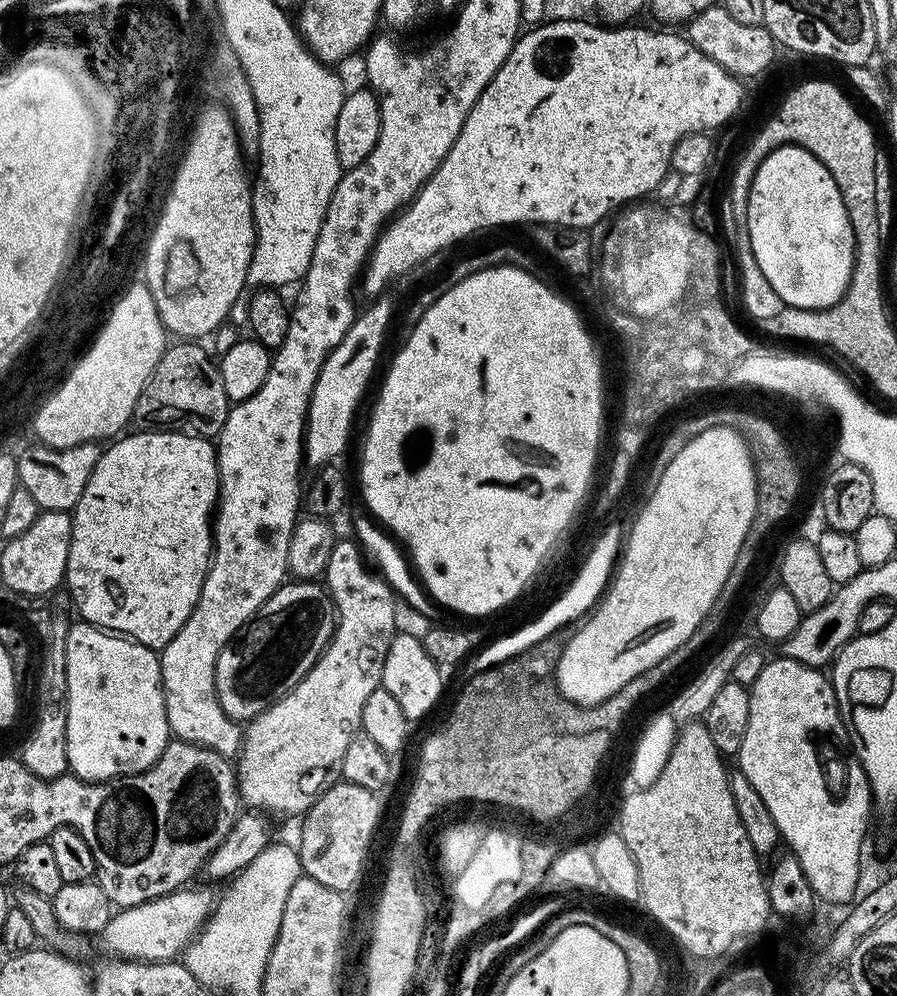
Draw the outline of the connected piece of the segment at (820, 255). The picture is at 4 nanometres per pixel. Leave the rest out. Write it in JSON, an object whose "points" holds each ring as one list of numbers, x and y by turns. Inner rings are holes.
{"points":[[787,144,781,148,775,148,758,166,754,174,752,189,748,195,748,233,750,234,750,247,754,250,754,258,761,268,762,274,766,274,766,279,770,286,774,286,774,294,778,294,781,305,789,308,829,308,834,306,844,296,844,291,848,288,848,283,852,277,852,262,856,258,856,243,852,237,852,227,850,218,846,214,846,206,842,202,842,194,826,166,810,154,810,150,800,148,796,144]]}

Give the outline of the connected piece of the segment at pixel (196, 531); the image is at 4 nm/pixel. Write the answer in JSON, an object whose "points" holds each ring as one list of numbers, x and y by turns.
{"points":[[136,430,133,436,124,434,115,442,109,443,101,451,98,466,94,466,94,474,90,474,90,482,86,482,86,490,82,490,82,498,71,513,72,541,68,555,68,571,66,573,66,589,72,595,76,608,80,611,79,619,93,626,119,634,142,646,159,650,165,648,182,630,186,618,194,610,198,598,202,594,202,582,208,573,208,565,212,562,214,547,214,513,220,499,220,471,216,465,216,449,211,439,202,436,188,436,184,432,166,432,163,430]]}

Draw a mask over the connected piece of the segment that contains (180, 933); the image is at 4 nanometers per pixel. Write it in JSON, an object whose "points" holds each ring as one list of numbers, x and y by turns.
{"points":[[185,886,158,899,115,911,100,933,109,953,139,961,171,961,179,957,200,932,216,903,216,894,204,886]]}

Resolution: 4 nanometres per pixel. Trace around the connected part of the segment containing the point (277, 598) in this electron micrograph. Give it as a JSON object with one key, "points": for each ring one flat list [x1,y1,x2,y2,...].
{"points":[[320,582,292,583,296,584,281,584,280,589,248,621,239,643,227,644,222,654,218,654,216,693,222,710,226,710,232,720,250,722,259,712,266,711,275,700,281,700,315,666,317,658,323,654,336,633,336,606,328,595,327,587]]}

